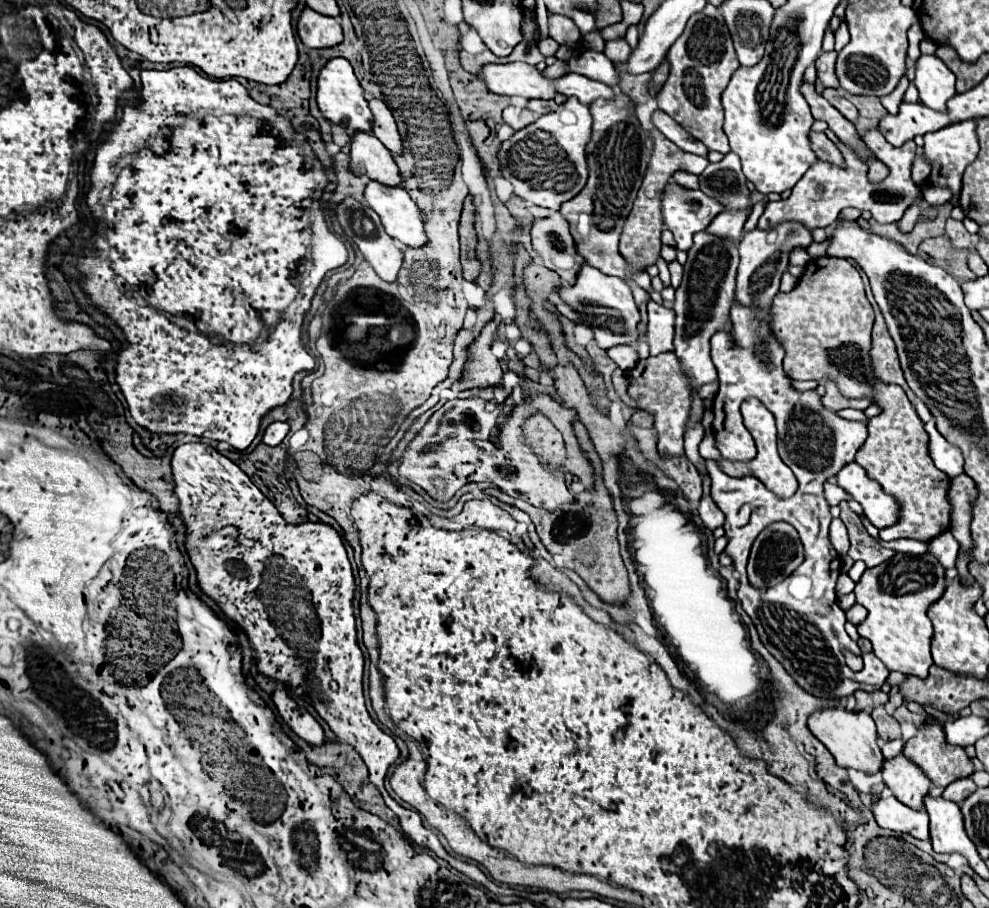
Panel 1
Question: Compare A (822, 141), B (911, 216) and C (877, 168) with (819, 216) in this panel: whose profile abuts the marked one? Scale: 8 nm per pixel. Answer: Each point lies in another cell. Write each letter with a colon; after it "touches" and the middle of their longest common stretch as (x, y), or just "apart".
A: touches (834, 162)
B: touches (912, 204)
C: touches (868, 169)

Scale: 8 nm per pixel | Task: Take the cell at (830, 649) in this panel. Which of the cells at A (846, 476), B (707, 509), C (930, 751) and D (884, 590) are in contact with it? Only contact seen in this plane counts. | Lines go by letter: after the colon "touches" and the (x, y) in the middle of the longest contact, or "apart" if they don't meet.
A: touches (844, 466)
B: touches (719, 509)
C: apart
D: touches (881, 661)

